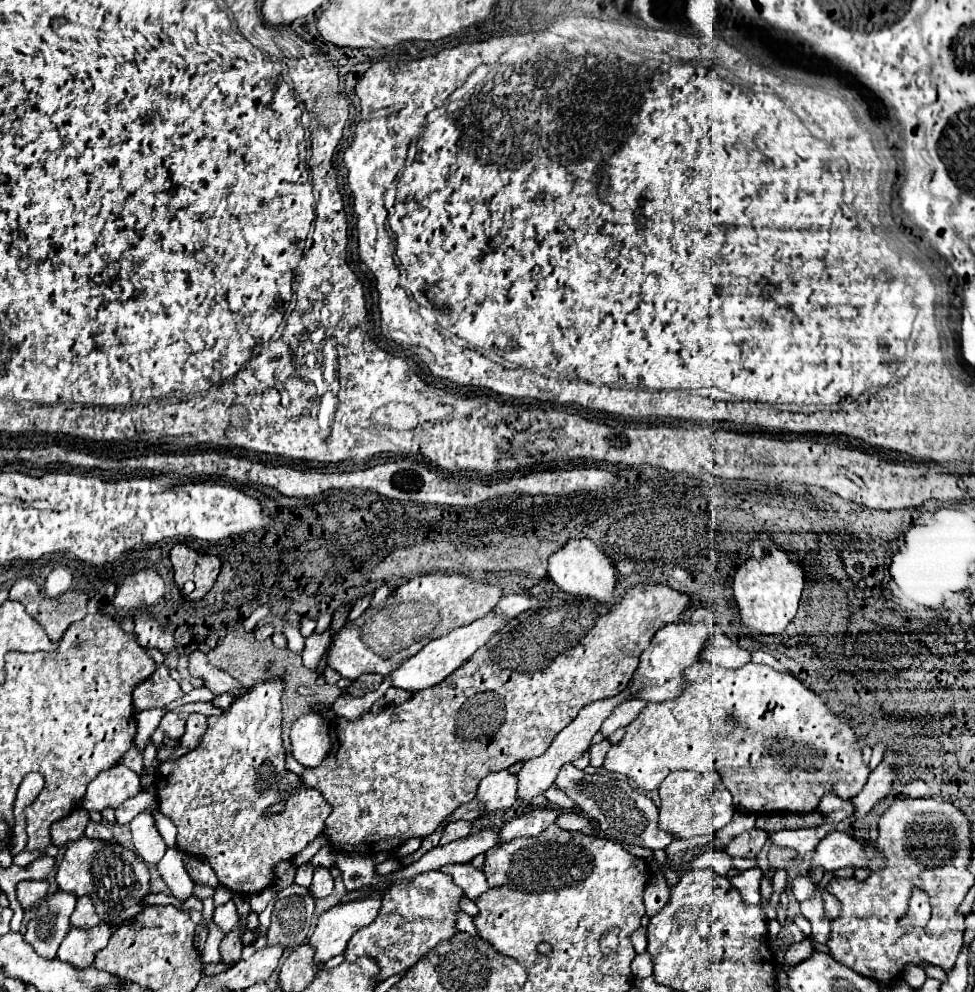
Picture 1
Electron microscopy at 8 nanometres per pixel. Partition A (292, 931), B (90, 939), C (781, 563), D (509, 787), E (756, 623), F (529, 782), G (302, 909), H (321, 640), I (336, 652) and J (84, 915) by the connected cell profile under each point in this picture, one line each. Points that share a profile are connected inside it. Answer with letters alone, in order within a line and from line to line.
A G
B
C E
D
F
H
I
J

